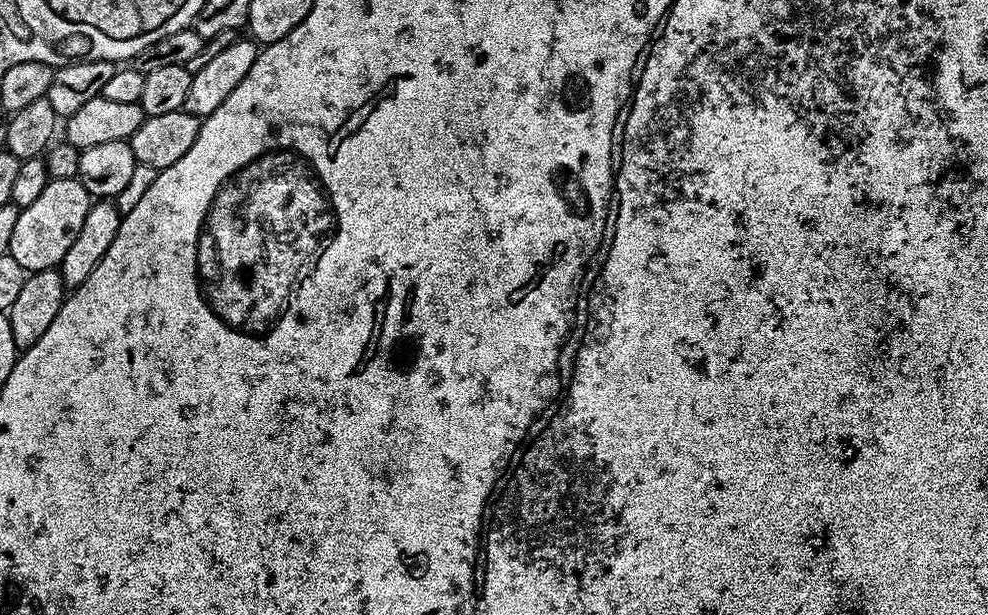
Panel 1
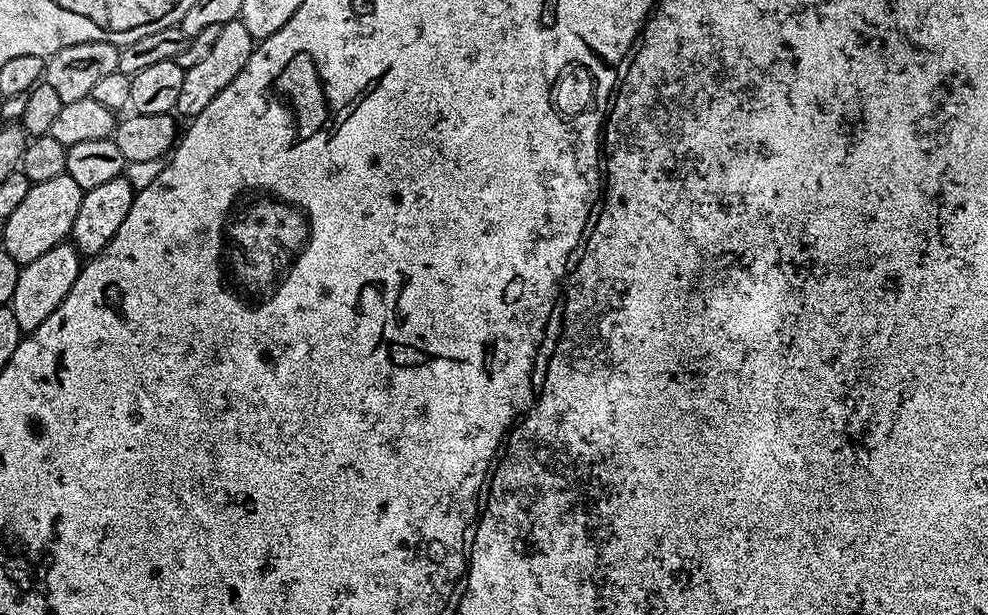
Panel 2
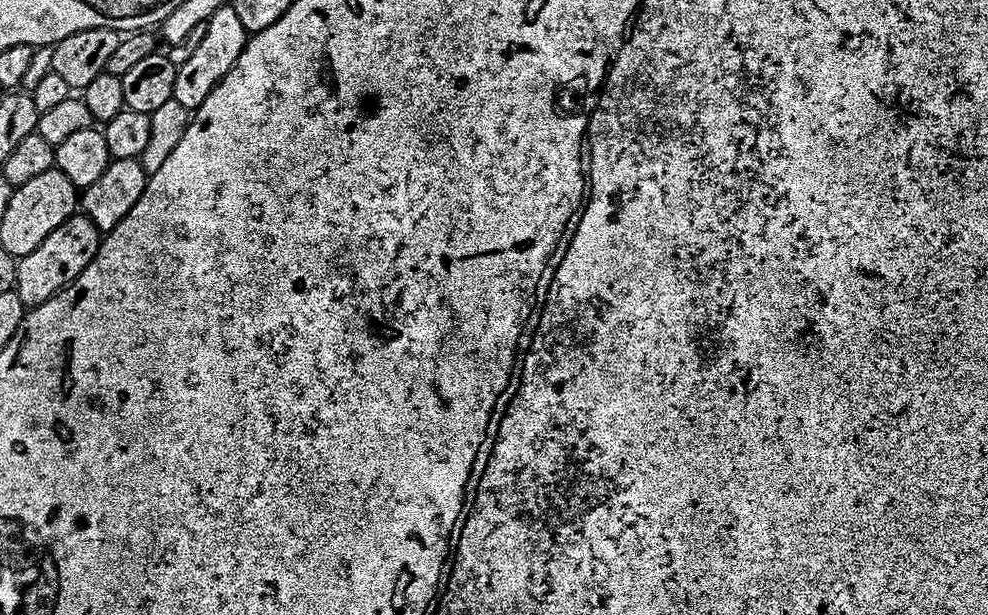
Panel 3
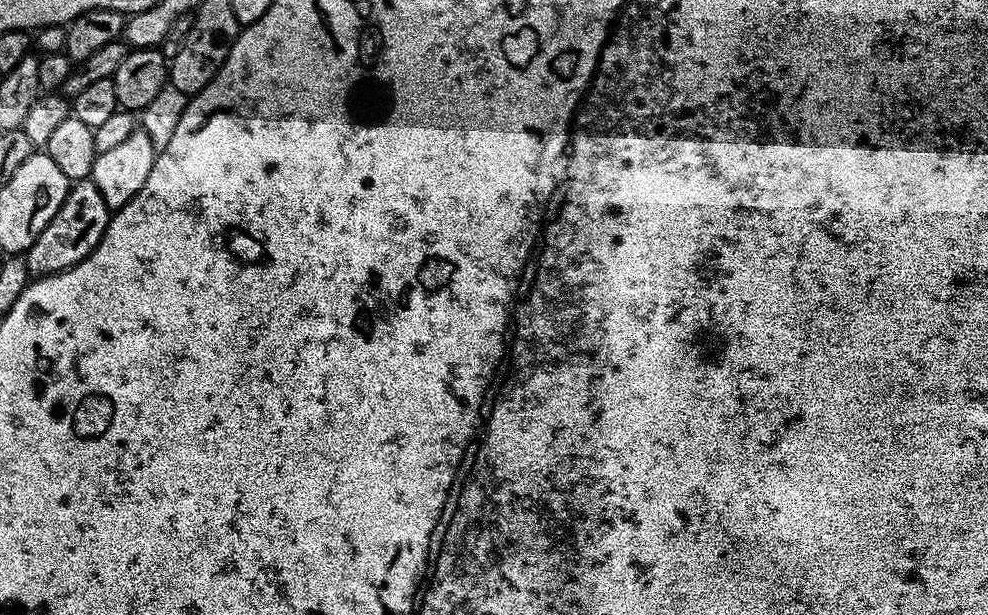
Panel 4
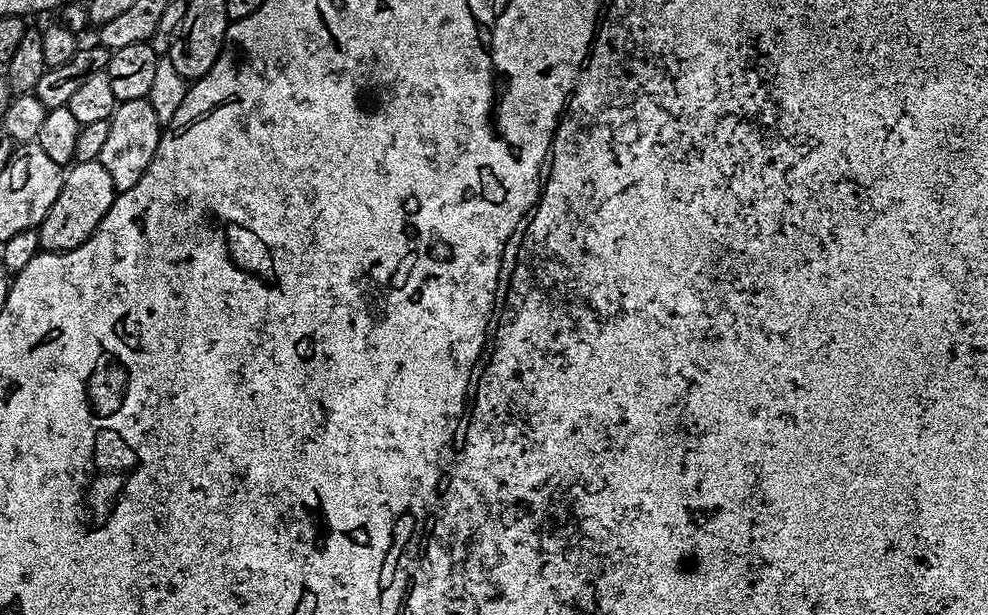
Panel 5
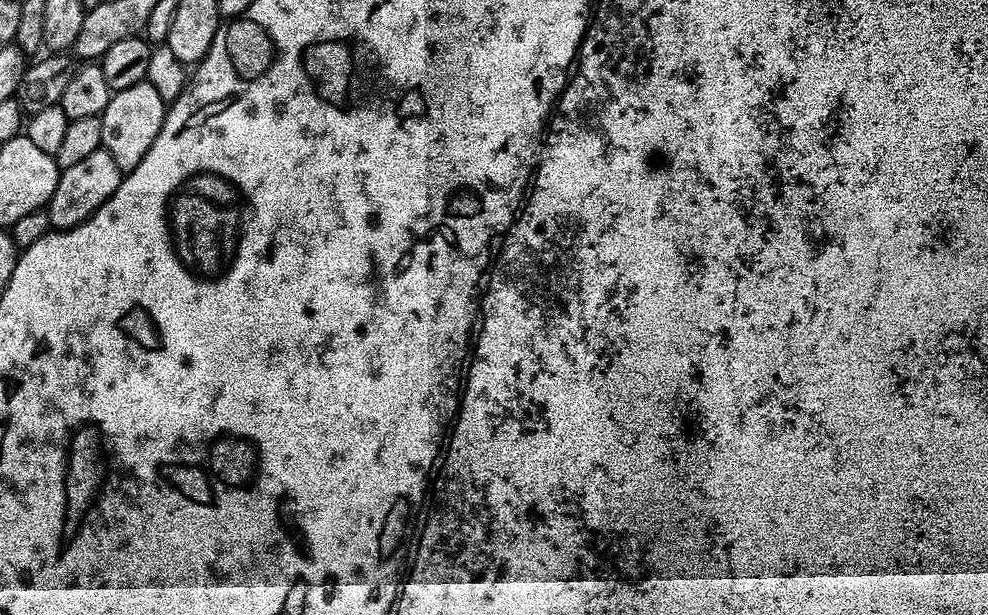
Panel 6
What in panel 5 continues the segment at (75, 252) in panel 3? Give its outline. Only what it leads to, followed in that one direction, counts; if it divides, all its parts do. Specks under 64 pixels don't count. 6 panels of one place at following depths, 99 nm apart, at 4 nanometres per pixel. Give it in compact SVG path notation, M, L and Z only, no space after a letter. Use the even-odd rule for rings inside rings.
M99 160L73 163L64 172L62 190L58 190L54 206L50 206L46 218L40 223L38 231L41 249L45 252L65 252L82 246L82 242L86 242L86 238L94 234L102 218L106 218L117 195L116 183L110 178L106 166L102 166Z

